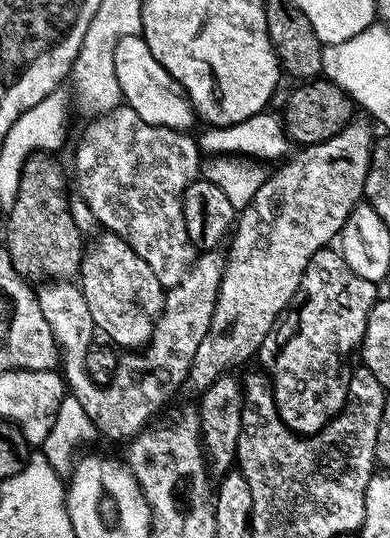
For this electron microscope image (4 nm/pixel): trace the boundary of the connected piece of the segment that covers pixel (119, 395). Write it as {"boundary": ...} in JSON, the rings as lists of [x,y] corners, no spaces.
{"boundary":[[[205,251],[194,260],[192,267],[183,275],[183,279],[173,289],[168,290],[165,295],[165,309],[161,313],[160,319],[153,332],[153,337],[148,345],[144,346],[143,353],[152,357],[150,360],[143,357],[132,363],[131,360],[122,358],[117,362],[117,374],[106,386],[97,384],[90,378],[89,368],[87,367],[87,351],[95,341],[95,330],[91,313],[88,310],[86,299],[82,295],[78,284],[67,279],[53,279],[42,282],[36,290],[39,299],[40,310],[48,326],[51,327],[53,337],[56,339],[60,351],[61,374],[65,379],[66,388],[75,399],[83,406],[83,411],[90,416],[98,432],[104,437],[107,436],[115,441],[122,442],[132,440],[137,434],[144,432],[144,425],[149,419],[153,418],[177,393],[177,389],[186,384],[189,369],[195,359],[195,351],[199,343],[203,343],[203,335],[207,335],[211,317],[215,311],[217,302],[217,292],[221,286],[221,276],[225,270],[227,261],[224,256],[220,257],[220,252]]]}

